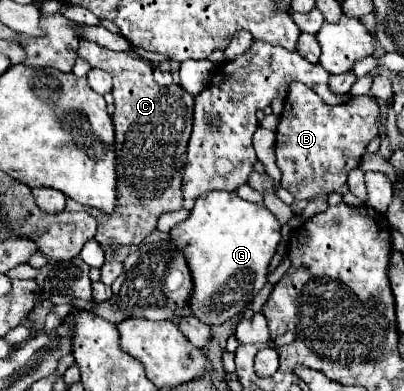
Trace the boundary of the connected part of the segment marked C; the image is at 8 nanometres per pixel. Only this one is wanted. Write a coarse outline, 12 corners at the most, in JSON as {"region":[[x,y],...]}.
{"region":[[79,41],[113,77],[123,205],[97,219],[101,245],[139,245],[183,207],[193,95],[153,65]]}

